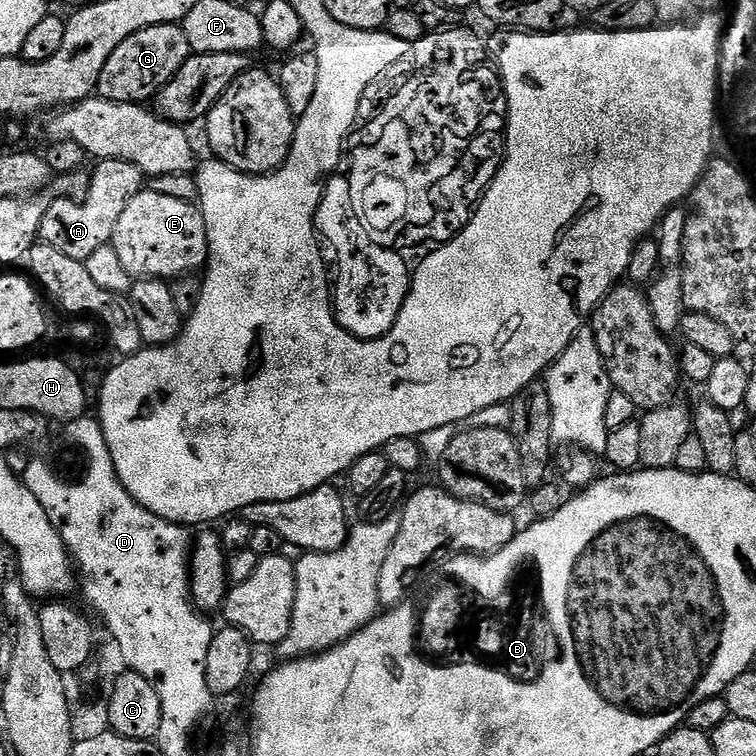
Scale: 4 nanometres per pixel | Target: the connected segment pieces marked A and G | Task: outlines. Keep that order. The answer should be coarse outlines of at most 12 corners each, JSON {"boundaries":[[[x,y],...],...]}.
{"boundaries":[[[101,160],[82,202],[53,200],[40,240],[85,260],[146,177],[134,162]],[[180,24],[138,30],[96,83],[110,102],[147,105],[192,47]]]}

